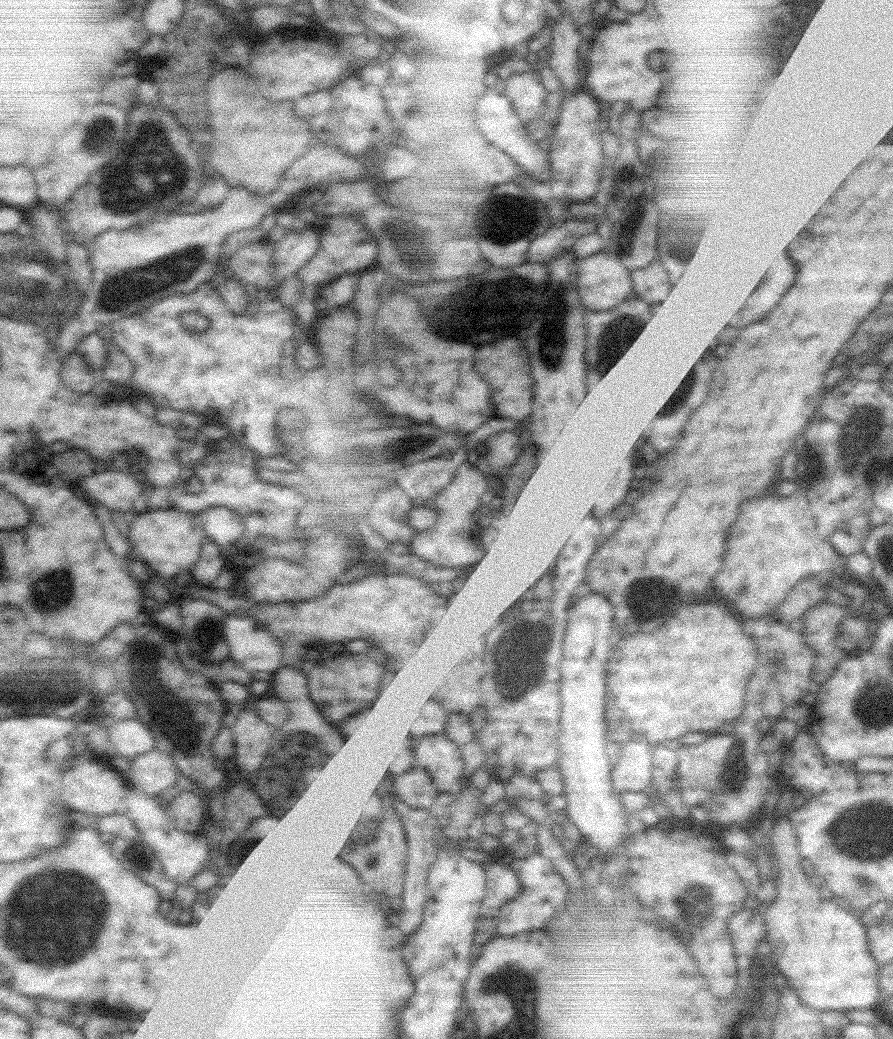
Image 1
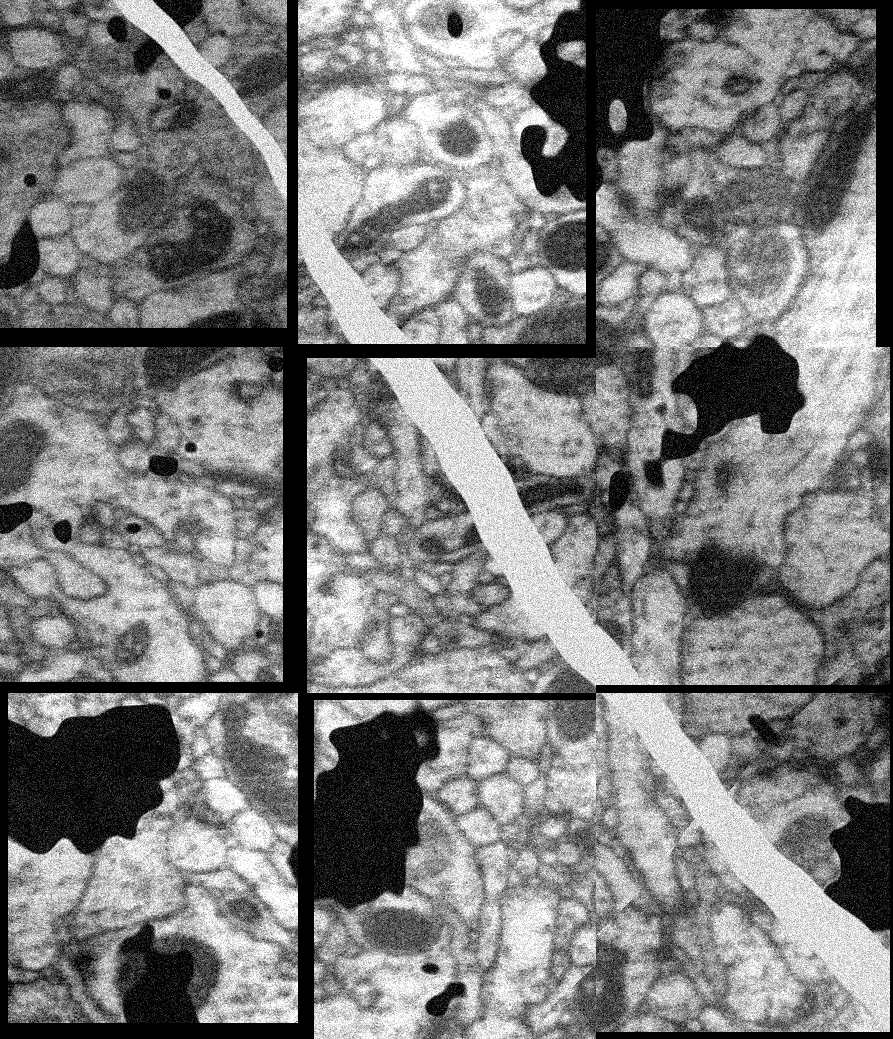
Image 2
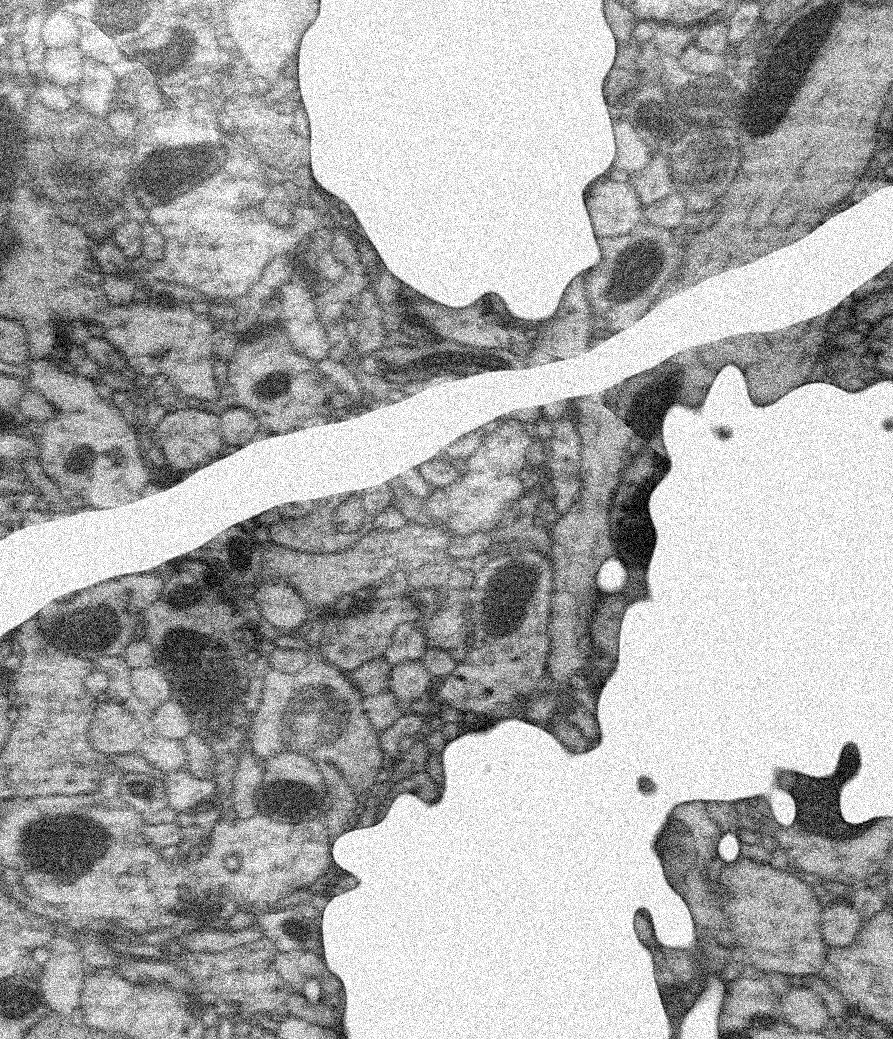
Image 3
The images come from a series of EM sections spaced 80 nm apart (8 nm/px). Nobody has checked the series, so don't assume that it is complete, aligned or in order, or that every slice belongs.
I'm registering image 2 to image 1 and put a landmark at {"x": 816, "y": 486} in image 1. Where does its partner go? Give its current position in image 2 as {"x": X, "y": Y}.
{"x": 878, "y": 477}

